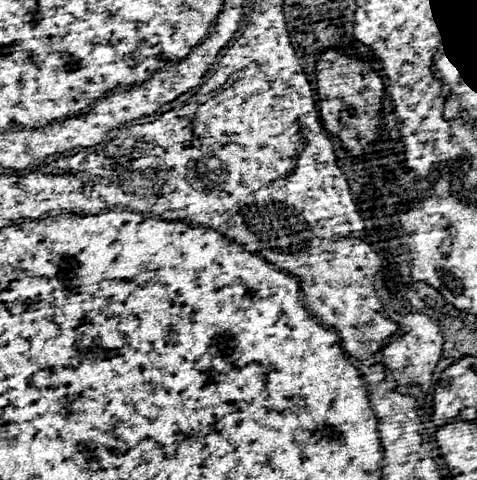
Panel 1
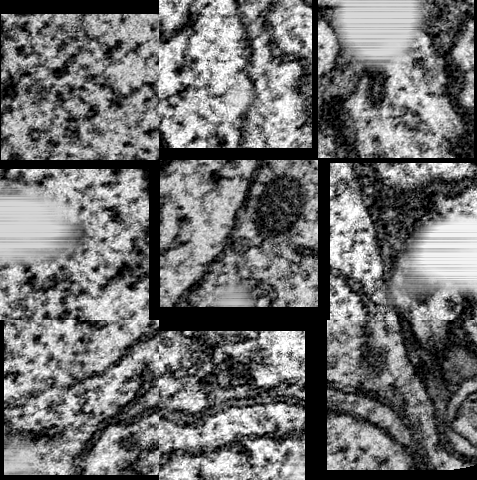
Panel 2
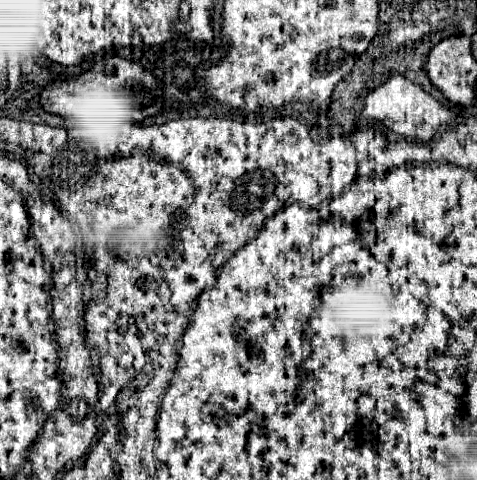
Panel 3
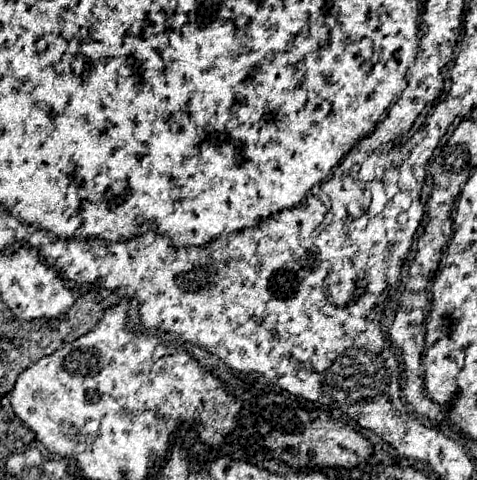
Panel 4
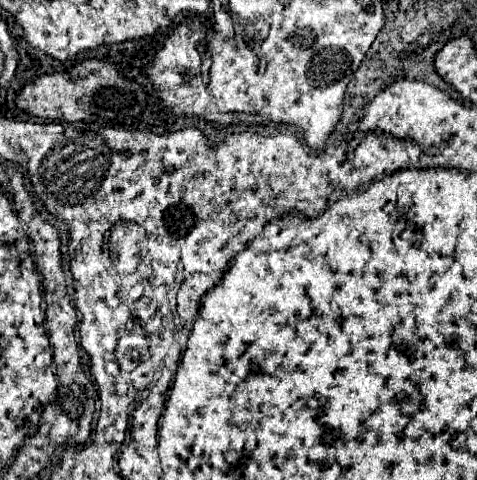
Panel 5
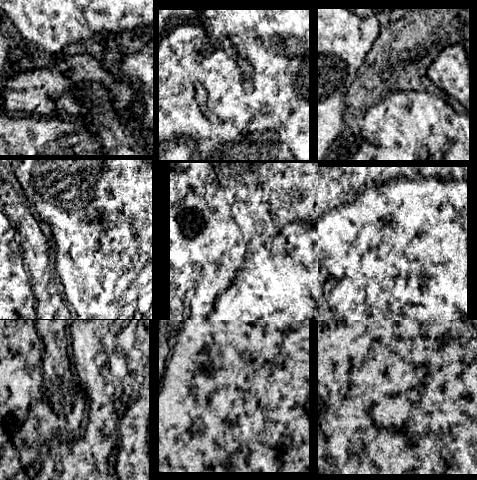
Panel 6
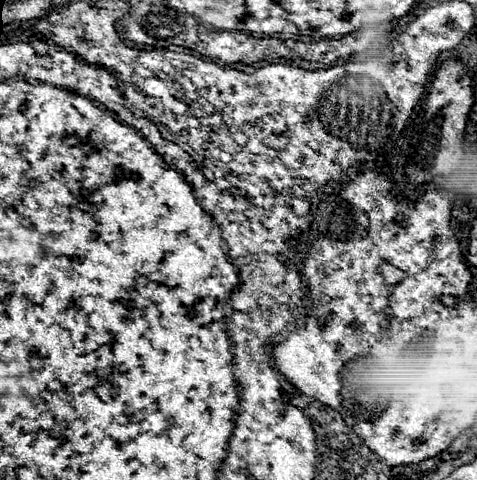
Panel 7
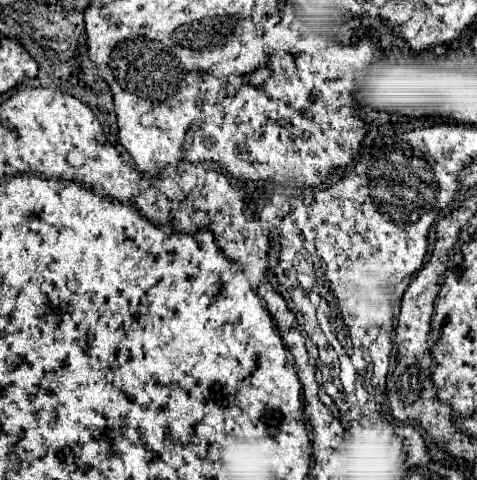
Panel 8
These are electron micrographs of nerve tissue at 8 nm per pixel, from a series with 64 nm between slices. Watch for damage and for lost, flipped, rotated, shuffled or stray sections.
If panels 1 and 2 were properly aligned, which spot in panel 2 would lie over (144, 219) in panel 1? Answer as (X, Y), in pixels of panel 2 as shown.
(175, 300)

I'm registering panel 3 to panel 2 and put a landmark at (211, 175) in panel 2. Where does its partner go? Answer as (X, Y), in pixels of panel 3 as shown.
(296, 249)

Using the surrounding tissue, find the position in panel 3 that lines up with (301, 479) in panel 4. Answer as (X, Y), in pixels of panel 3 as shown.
(80, 50)

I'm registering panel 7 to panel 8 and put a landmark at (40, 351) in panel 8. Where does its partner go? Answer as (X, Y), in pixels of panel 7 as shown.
(62, 383)

